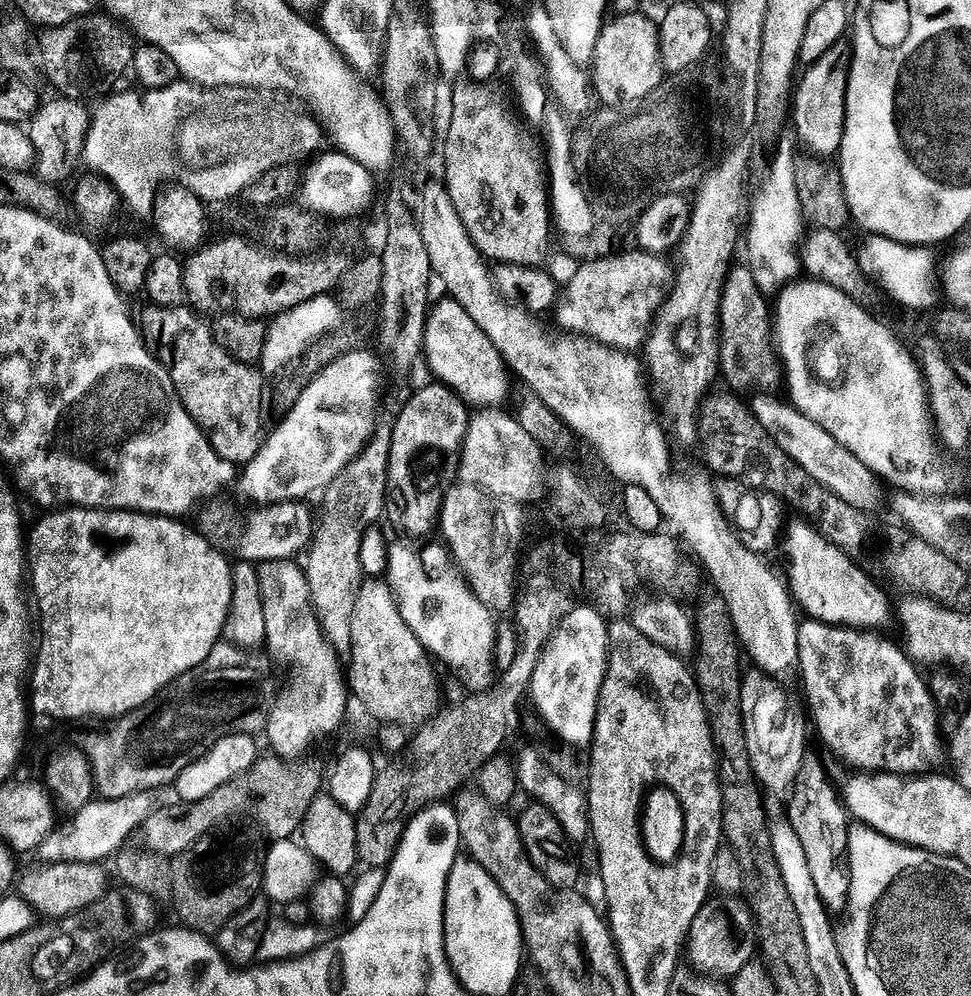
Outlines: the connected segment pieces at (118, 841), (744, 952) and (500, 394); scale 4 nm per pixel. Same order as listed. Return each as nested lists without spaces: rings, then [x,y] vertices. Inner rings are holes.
[[[139,790],[122,799],[93,800],[73,817],[74,827],[61,836],[59,857],[69,863],[100,862],[103,861],[102,858],[118,851],[159,807],[159,794],[148,791],[150,790]]]
[[[736,898],[724,903],[728,904],[707,903],[689,926],[686,956],[692,959],[696,967],[693,969],[708,978],[734,978],[742,966],[753,963],[758,952],[757,926],[751,908]]]
[[[448,298],[448,328],[444,326],[446,324],[438,324],[438,328],[425,326],[422,356],[424,360],[428,359],[428,368],[436,375],[433,377],[459,394],[469,406],[503,405],[508,396],[510,372],[494,342],[453,298]]]

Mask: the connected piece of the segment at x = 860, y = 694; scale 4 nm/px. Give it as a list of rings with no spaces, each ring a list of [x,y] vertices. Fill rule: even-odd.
[[[808,618],[800,624],[798,646],[798,676],[800,680],[808,678],[808,687],[803,691],[811,693],[812,704],[815,704],[815,710],[819,713],[818,725],[823,725],[825,729],[840,728],[839,751],[848,748],[848,756],[856,756],[856,760],[860,760],[857,769],[871,770],[876,774],[897,774],[905,778],[915,778],[939,769],[936,767],[943,756],[945,759],[946,744],[940,732],[940,716],[935,699],[929,688],[929,681],[920,677],[921,669],[909,662],[910,657],[901,645],[899,648],[895,642],[886,638],[884,648],[880,648],[880,652],[872,652],[872,644],[864,640],[864,644],[856,644],[856,664],[852,664],[850,631],[837,630],[821,621]],[[864,652],[868,652],[868,660],[860,664],[860,656],[864,656]]]

